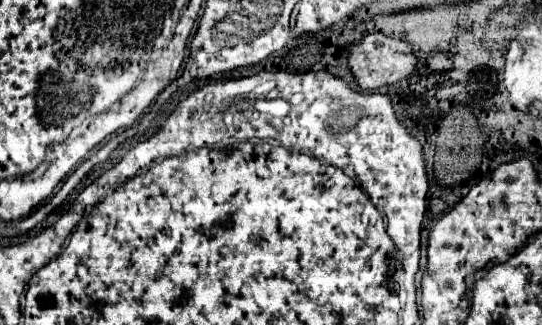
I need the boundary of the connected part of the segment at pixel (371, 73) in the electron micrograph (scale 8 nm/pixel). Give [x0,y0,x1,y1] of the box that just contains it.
[348,33,416,91]

